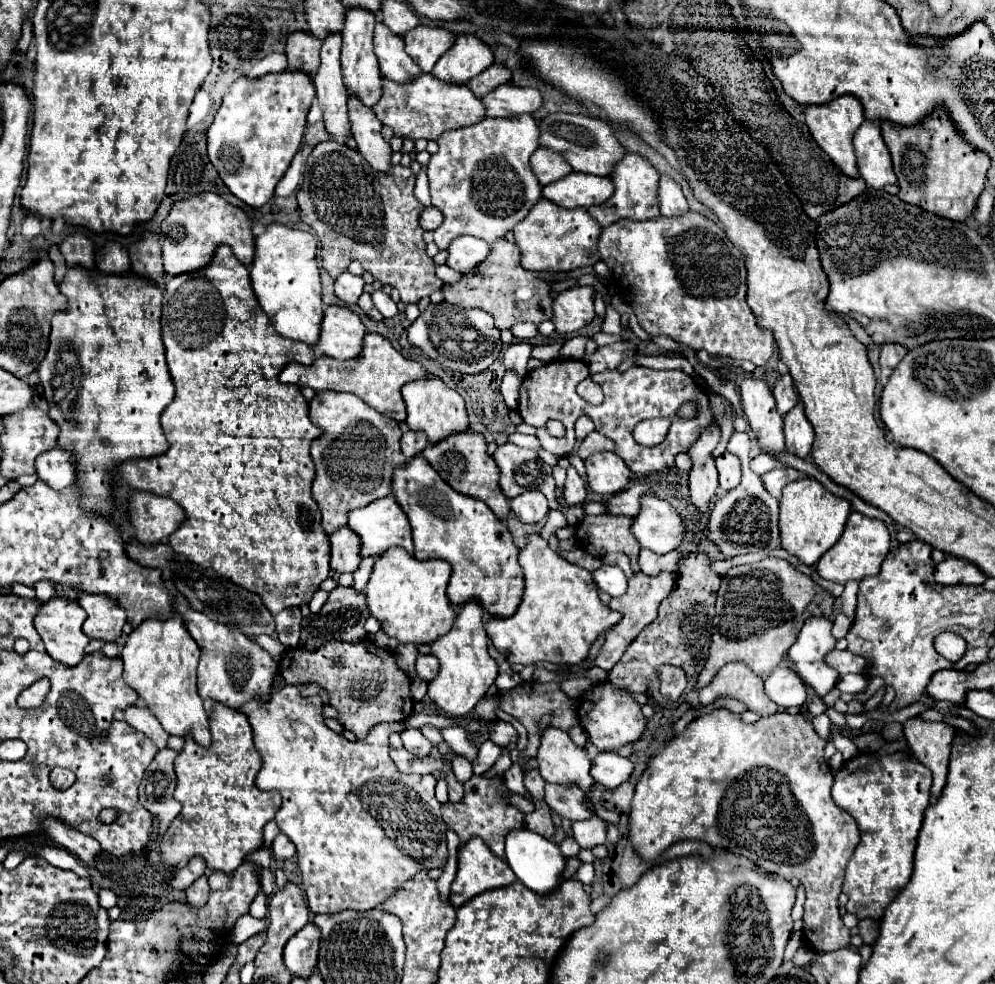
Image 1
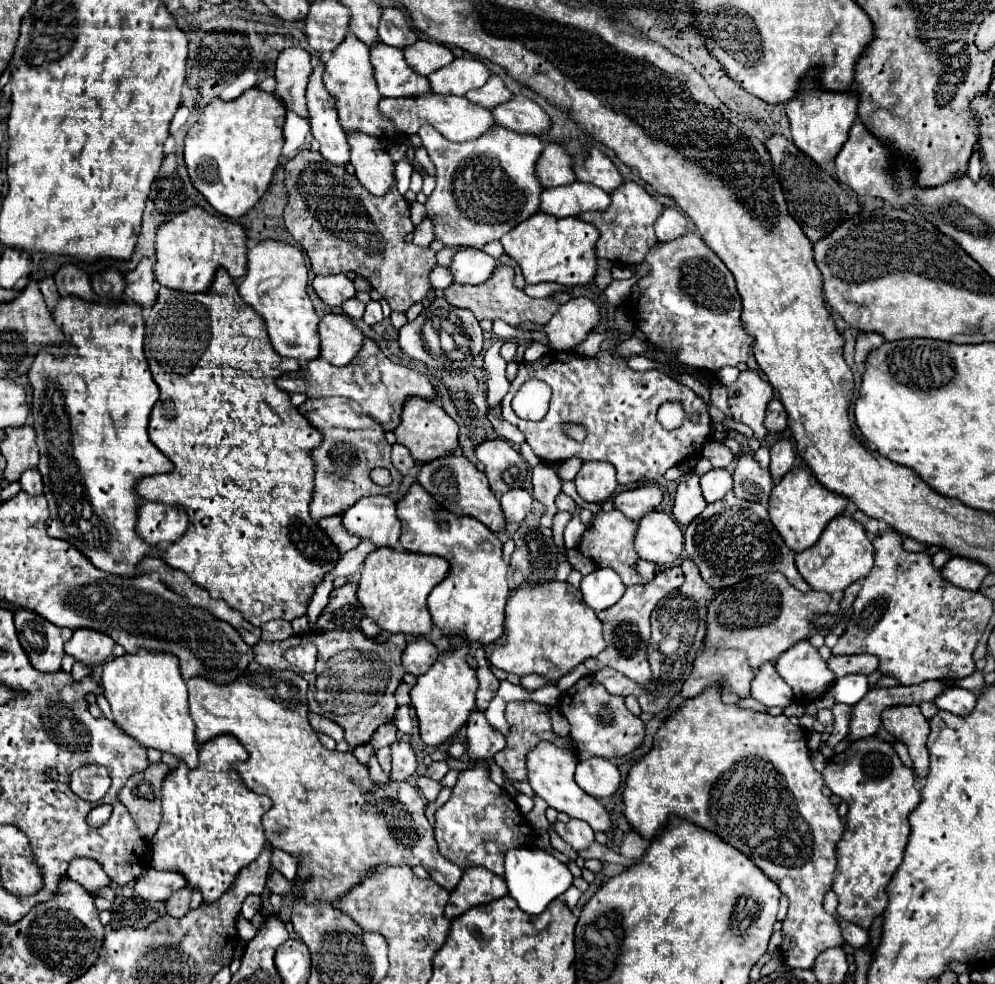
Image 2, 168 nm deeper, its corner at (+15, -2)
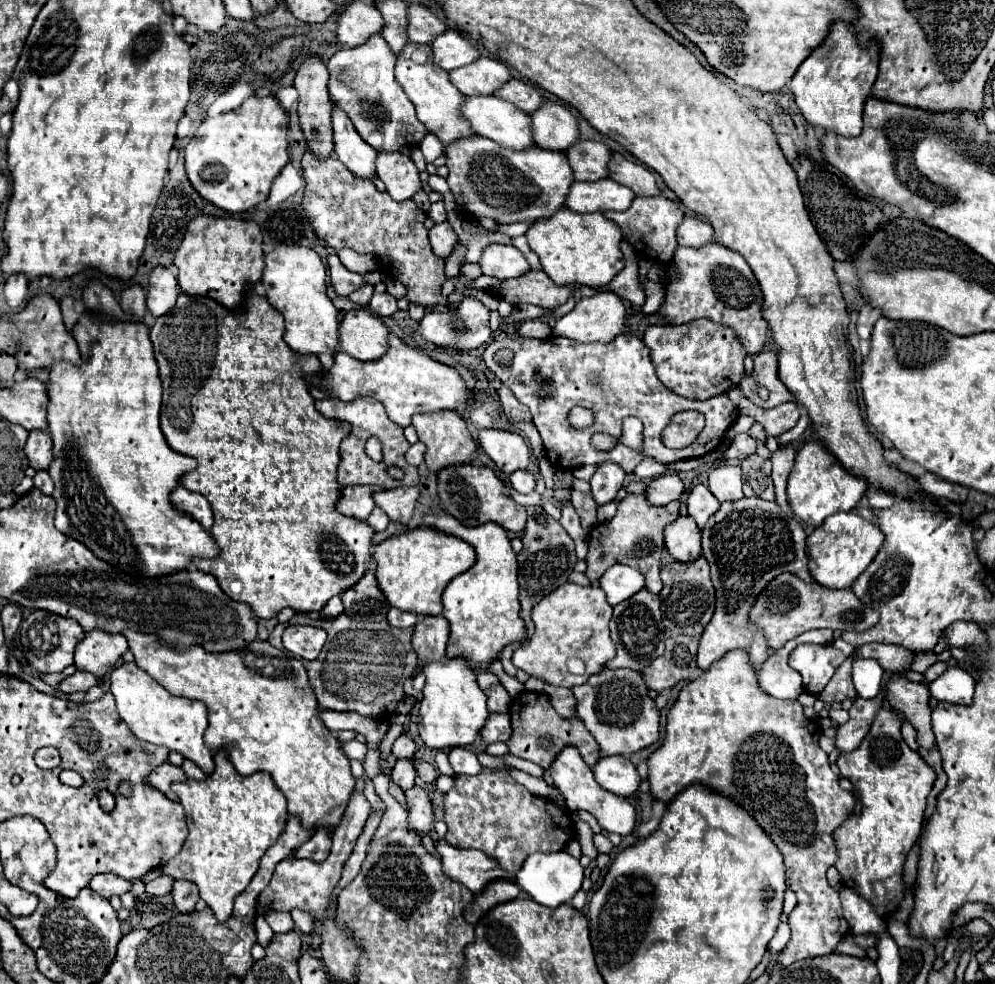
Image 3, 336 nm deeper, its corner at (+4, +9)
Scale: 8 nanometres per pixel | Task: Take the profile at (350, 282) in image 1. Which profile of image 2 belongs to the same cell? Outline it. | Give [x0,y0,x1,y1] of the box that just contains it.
[313,275,355,305]

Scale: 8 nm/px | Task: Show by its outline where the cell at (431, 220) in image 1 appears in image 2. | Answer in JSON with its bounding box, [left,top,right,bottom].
[413,219,433,247]

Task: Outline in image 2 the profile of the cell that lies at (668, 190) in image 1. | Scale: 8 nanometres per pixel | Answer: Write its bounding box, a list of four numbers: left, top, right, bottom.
[655,207,689,241]

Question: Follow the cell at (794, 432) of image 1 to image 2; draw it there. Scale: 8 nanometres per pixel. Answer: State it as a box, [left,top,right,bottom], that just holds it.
[769,437,795,479]

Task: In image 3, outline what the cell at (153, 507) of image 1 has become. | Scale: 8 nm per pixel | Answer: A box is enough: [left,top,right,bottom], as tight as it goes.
[172,486,214,530]

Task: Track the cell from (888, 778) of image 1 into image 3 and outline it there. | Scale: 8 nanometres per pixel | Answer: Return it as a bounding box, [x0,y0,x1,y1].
[832,708,936,918]

